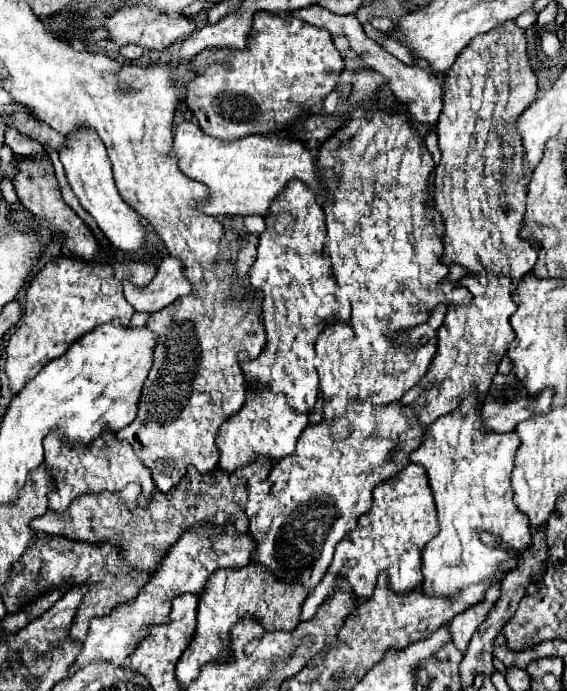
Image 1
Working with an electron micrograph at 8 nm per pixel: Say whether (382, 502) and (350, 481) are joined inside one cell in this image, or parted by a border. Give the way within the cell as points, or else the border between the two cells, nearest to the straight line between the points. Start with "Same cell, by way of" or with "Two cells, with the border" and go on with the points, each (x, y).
Two cells, with the border (331, 564), (336, 545), (357, 527), (358, 519), (371, 509), (373, 490), (381, 482), (389, 480), (396, 473), (404, 470), (406, 465), (410, 463)

